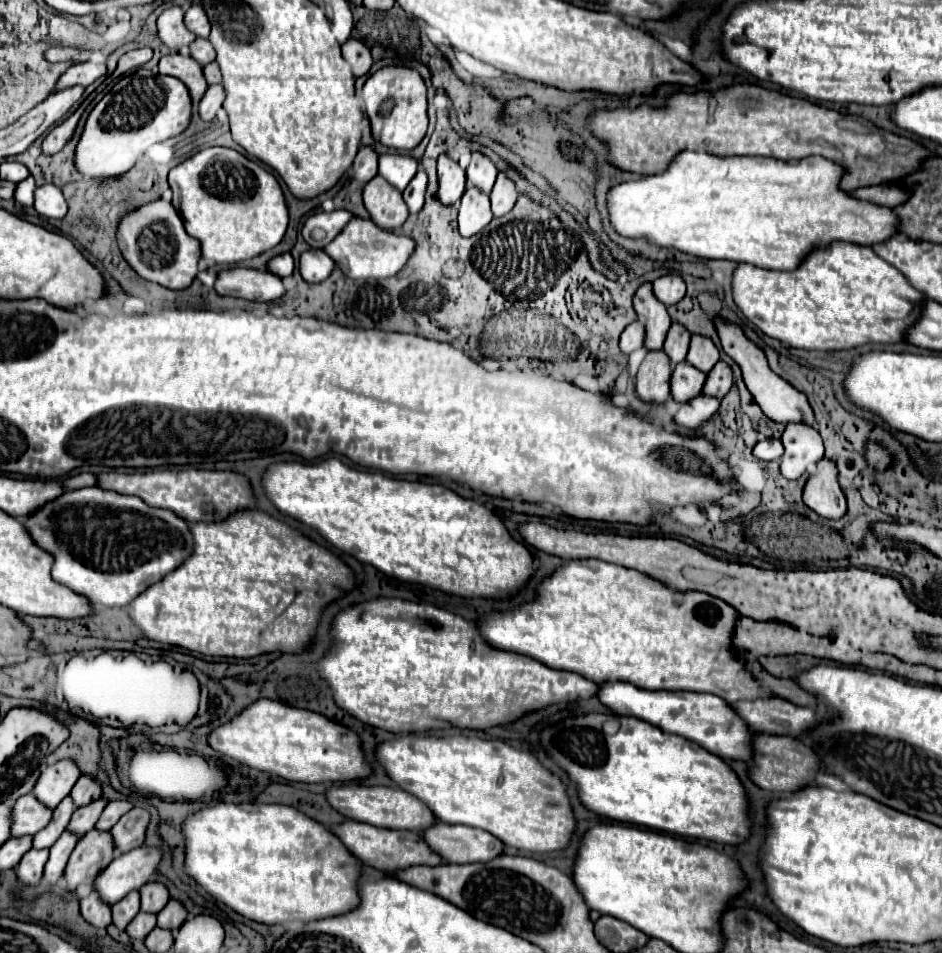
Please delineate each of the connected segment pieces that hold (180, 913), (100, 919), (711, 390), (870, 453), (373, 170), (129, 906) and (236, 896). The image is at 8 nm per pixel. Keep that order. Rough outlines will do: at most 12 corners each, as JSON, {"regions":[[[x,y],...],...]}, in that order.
{"regions":[[[179,900],[157,914],[157,926],[177,930],[187,918]],[[97,890],[81,900],[81,914],[89,924],[107,928],[111,906]],[[719,360],[707,374],[703,394],[721,400],[733,386],[733,372]],[[877,442],[865,444],[865,460],[875,472],[893,464],[893,454]],[[361,146],[353,162],[353,178],[363,184],[377,174],[379,154]],[[133,890],[113,904],[113,924],[125,930],[139,912],[139,892]],[[291,806],[183,822],[187,872],[249,920],[347,914],[361,860]]]}

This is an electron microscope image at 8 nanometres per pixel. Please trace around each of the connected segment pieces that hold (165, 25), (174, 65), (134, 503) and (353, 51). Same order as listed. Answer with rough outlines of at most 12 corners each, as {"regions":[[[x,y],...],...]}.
{"regions":[[[179,6],[163,10],[159,38],[171,48],[189,46],[197,36],[183,22]],[[163,56],[159,74],[179,78],[193,104],[209,88],[203,66],[191,56]],[[71,490],[23,524],[53,578],[125,606],[193,554],[173,510]],[[349,38],[343,44],[343,58],[355,76],[369,72],[371,50],[359,40]]]}

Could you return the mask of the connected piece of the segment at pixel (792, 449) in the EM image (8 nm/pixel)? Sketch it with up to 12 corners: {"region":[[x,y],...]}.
{"region":[[789,422],[781,472],[799,478],[823,458],[813,426]]}

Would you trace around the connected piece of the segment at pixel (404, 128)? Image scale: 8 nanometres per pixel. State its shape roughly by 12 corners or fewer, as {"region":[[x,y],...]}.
{"region":[[405,66],[363,86],[373,138],[413,150],[427,132],[427,86]]}

